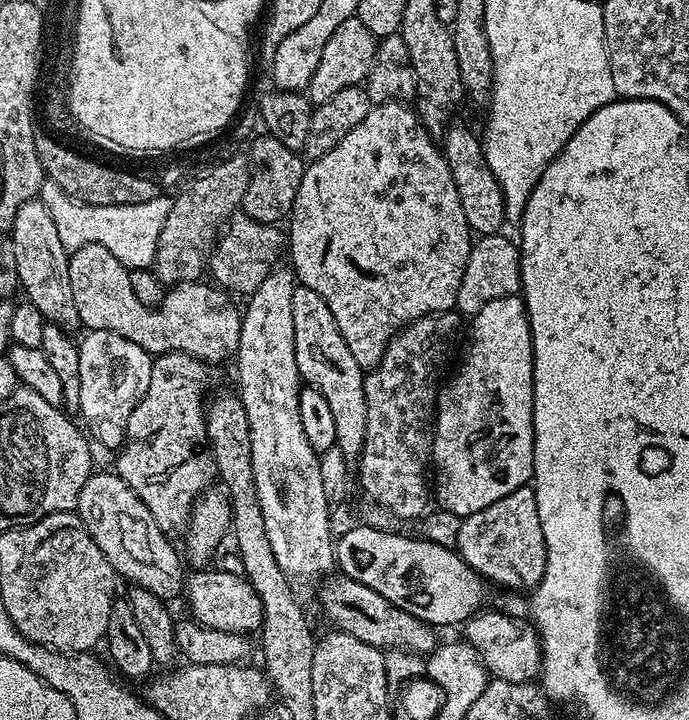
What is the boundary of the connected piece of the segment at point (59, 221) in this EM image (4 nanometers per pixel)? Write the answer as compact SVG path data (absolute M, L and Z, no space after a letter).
M45 179L44 183L40 185L38 196L50 210L50 218L54 218L54 226L58 226L58 238L62 238L62 246L68 249L69 253L77 252L79 248L87 244L97 244L106 246L106 250L110 250L110 254L114 254L114 258L118 258L118 262L122 262L124 267L129 270L153 267L155 250L158 249L158 236L162 231L162 226L165 225L166 216L170 212L173 202L171 195L161 194L151 199L150 202L142 202L140 205L88 205L68 197L54 181Z

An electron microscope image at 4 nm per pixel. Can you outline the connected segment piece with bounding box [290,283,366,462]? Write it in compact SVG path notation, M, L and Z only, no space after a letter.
M297 283L290 303L294 309L294 358L298 358L301 381L326 398L334 417L336 446L349 462L355 461L366 442L365 369L360 368L354 354L350 354L346 338L342 338L342 330L338 330L338 322L334 322L334 314L330 314L330 306L322 302L318 290Z

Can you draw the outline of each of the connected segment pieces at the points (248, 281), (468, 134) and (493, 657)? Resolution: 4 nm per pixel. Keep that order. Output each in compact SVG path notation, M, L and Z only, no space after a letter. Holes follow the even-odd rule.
M236 214L227 221L226 227L219 233L218 239L207 259L207 271L221 289L229 293L241 292L244 298L258 290L262 278L270 274L277 267L280 251L286 248L286 236L279 227L271 224L260 224L257 220L243 214ZM280 231L280 232L279 232ZM216 280L217 281L216 281Z
M453 123L442 137L442 151L448 160L454 186L458 190L458 202L462 202L462 214L477 237L494 236L505 227L504 198L498 178L484 157L484 146L479 135L476 136L464 124Z
M500 612L477 613L464 626L465 639L480 653L487 673L495 679L508 682L531 683L540 672L543 664L540 634L529 621L515 621Z

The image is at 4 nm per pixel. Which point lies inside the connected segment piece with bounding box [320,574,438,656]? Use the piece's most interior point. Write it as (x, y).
(358, 610)

